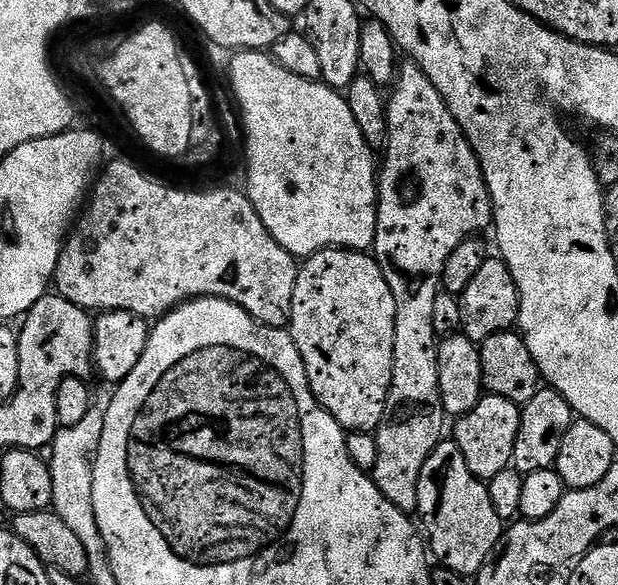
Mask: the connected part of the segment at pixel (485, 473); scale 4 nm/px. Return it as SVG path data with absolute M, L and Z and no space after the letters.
M487 393L467 415L458 416L453 441L465 453L465 465L478 479L489 481L505 468L512 466L517 445L517 433L521 429L523 412L520 404L505 397Z

